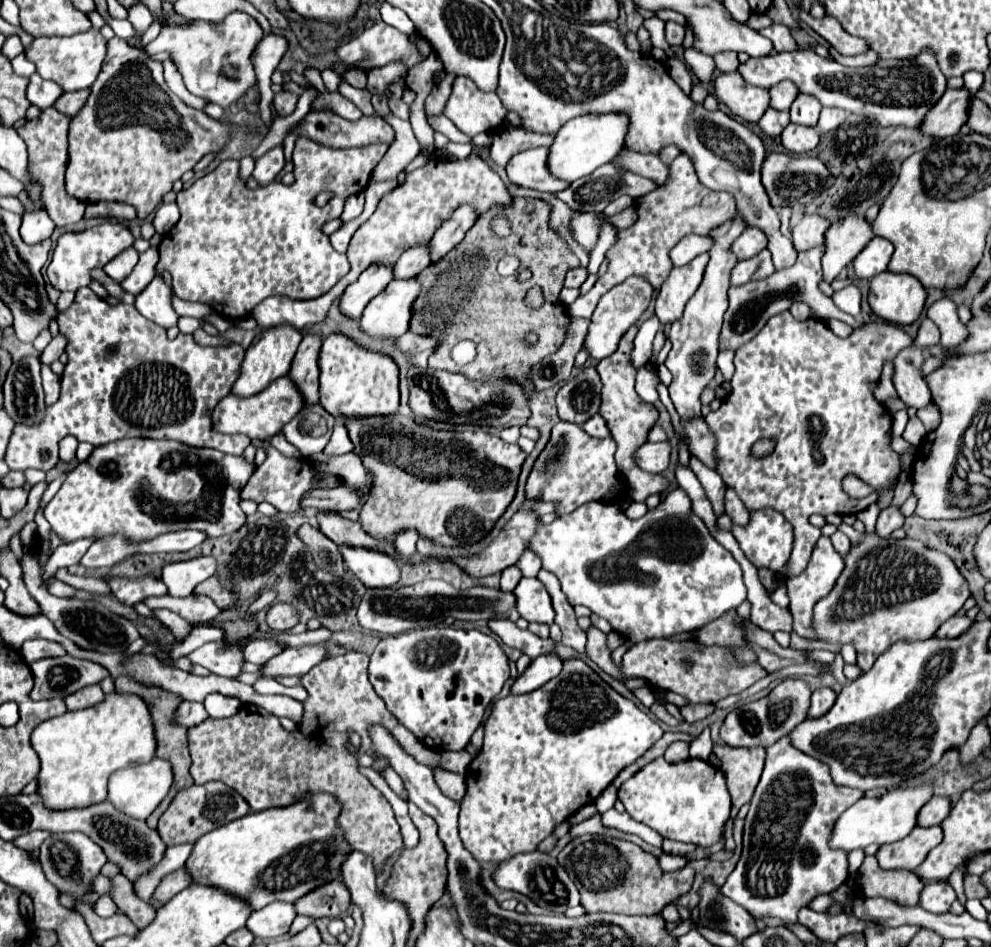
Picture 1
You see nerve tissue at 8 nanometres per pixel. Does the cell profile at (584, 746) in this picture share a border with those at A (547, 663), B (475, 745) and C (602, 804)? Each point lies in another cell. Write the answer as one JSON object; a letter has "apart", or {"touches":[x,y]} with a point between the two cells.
{"A":{"touches":[542,685]},"B":{"touches":[483,741]},"C":{"touches":[601,792]}}

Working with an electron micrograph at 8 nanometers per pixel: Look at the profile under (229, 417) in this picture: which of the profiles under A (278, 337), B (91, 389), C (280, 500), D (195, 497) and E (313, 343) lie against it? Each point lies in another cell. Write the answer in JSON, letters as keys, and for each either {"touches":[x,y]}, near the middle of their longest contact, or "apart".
{"A":{"touches":[261,390]},"B":{"touches":[221,432]},"C":{"touches":[260,439]},"D":"apart","E":{"touches":[297,387]}}

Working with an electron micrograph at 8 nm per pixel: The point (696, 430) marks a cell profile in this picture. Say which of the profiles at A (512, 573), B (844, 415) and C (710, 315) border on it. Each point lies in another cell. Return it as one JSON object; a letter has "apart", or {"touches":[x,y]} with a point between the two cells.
{"A":"apart","B":{"touches":[715,441]},"C":{"touches":[692,419]}}

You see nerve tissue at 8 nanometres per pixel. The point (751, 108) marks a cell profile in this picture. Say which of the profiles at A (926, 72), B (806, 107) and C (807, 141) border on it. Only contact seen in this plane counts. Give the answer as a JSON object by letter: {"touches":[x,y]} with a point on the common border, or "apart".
{"A":{"touches":[750,83]},"B":"apart","C":"apart"}

